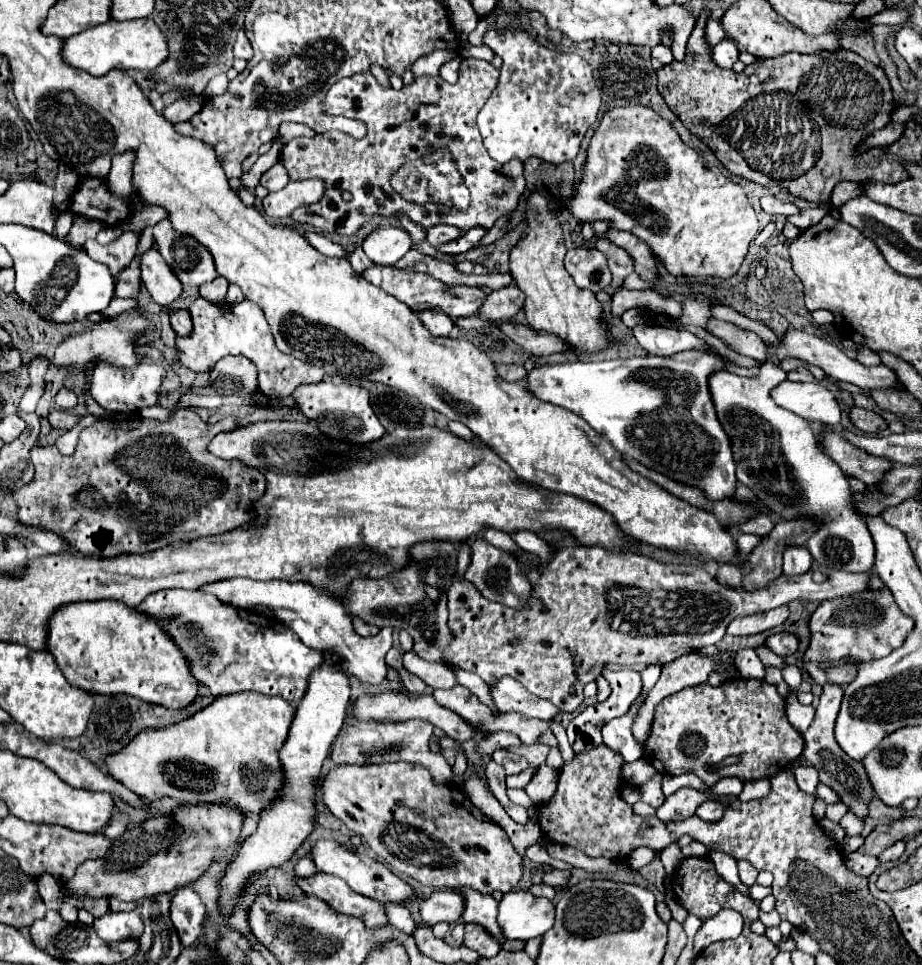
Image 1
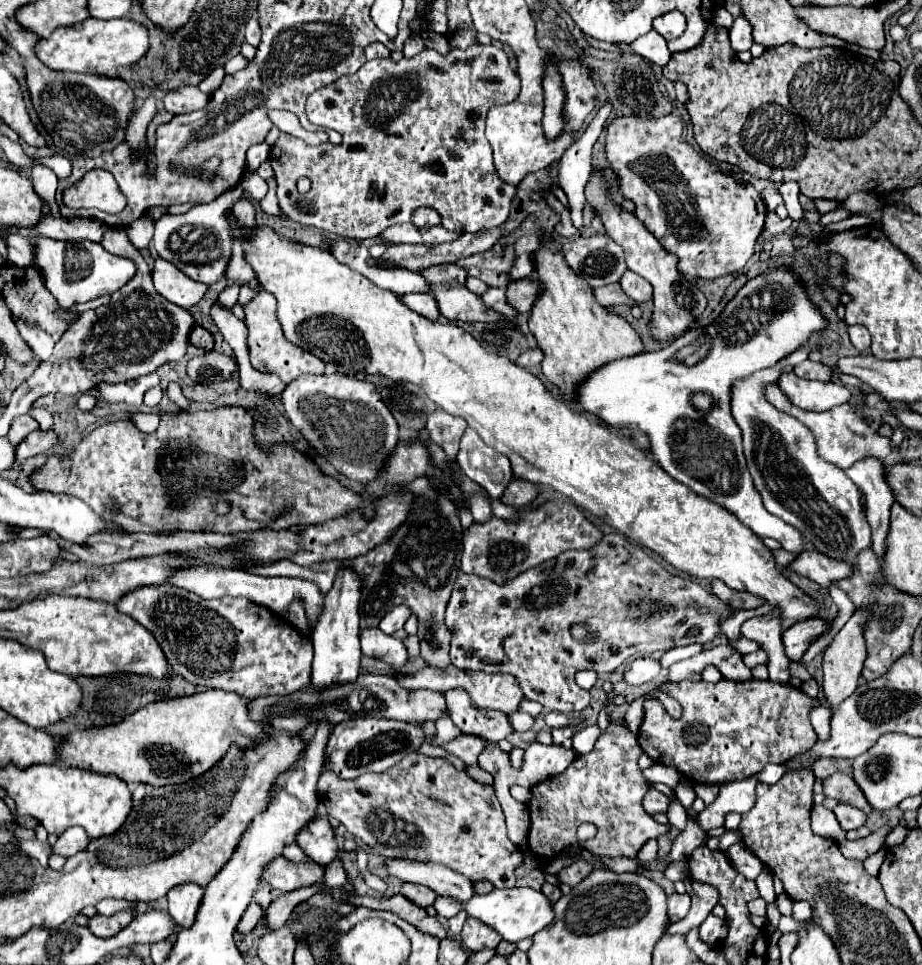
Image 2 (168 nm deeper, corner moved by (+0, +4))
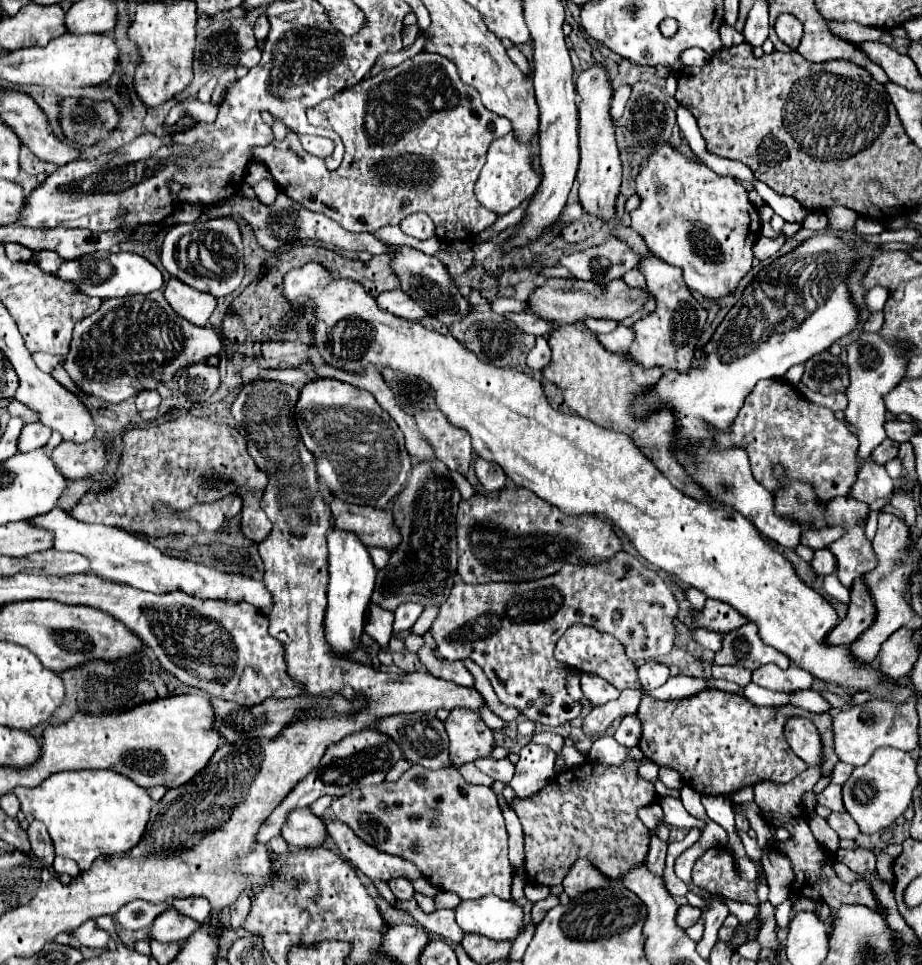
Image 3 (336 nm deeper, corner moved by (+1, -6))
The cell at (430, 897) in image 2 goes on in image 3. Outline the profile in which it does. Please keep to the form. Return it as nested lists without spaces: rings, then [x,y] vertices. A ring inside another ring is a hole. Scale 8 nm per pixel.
[[[391,879],[389,887],[391,887],[391,891],[393,891],[393,895],[397,899],[411,899],[413,893],[415,893],[415,889],[411,887],[409,879]]]

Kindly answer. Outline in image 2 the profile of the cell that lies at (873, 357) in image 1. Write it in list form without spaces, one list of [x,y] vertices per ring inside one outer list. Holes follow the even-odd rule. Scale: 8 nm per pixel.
[[[852,325],[852,327],[848,327],[848,333],[850,333],[852,345],[854,345],[860,353],[868,353],[868,351],[870,351],[870,333],[868,333],[866,327],[862,327],[862,325]]]

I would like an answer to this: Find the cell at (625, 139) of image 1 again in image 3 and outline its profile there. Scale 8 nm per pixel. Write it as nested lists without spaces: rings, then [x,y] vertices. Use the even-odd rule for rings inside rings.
[[[661,145],[641,165],[637,193],[641,197],[641,205],[639,209],[631,211],[631,229],[645,239],[653,255],[667,261],[669,265],[679,267],[683,271],[683,281],[691,291],[699,291],[707,299],[721,299],[731,295],[751,269],[753,245],[761,233],[759,213],[749,203],[747,189],[729,175],[717,175],[701,161],[685,159],[671,145]]]

